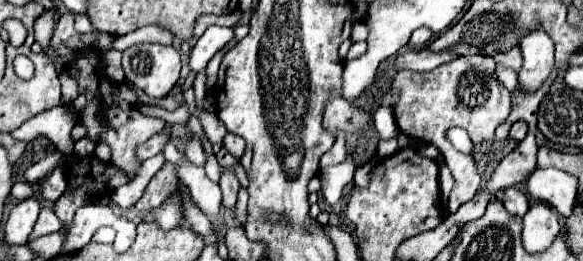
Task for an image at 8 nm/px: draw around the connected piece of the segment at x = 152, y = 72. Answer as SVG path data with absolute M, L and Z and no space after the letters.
M134 44L124 50L126 80L152 98L166 96L180 76L180 52L174 46Z

